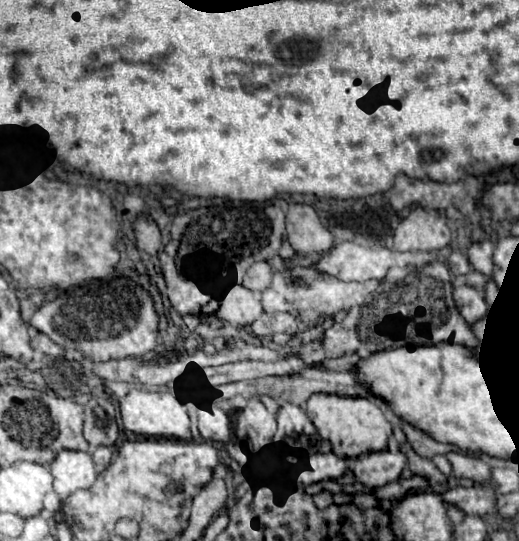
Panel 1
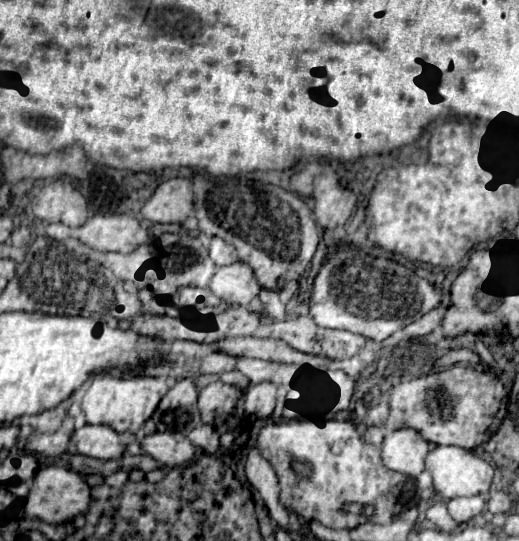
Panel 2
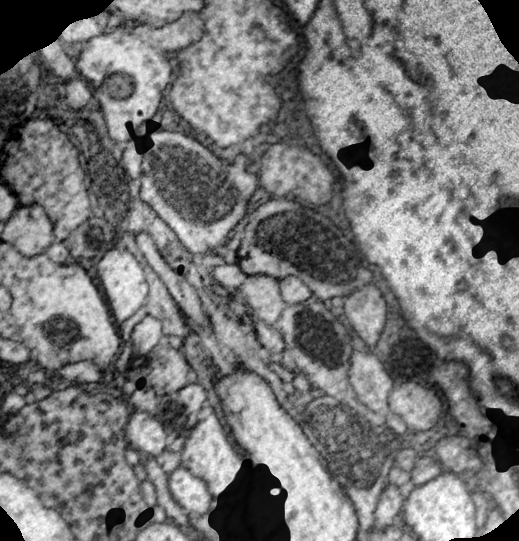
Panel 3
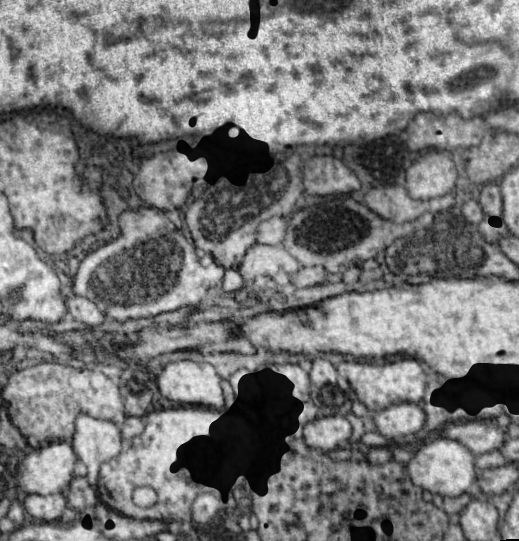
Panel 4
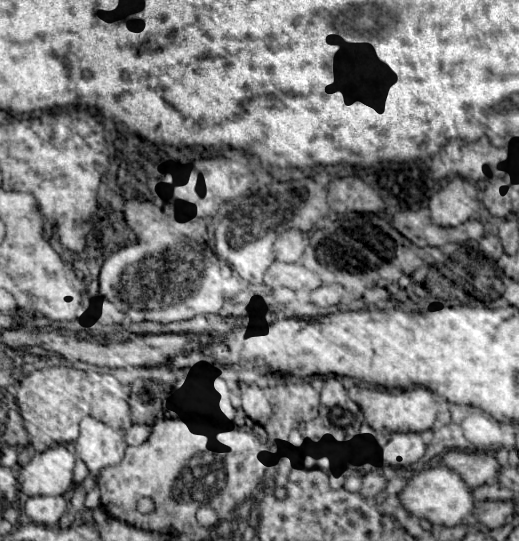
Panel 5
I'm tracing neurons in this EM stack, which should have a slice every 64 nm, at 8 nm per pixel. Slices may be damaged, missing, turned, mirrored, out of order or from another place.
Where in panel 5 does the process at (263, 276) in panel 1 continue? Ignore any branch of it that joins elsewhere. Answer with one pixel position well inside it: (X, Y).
(291, 246)

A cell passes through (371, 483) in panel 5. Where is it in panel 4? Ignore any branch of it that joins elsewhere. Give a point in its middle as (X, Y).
(376, 456)

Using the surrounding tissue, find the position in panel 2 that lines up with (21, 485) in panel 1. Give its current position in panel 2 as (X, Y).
(450, 468)

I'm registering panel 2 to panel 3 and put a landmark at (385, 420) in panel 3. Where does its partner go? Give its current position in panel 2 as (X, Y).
(66, 239)

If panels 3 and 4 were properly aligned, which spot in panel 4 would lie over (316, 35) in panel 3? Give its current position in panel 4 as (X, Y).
(55, 98)

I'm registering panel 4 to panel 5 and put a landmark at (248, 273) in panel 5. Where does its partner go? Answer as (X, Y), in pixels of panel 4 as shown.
(229, 258)

